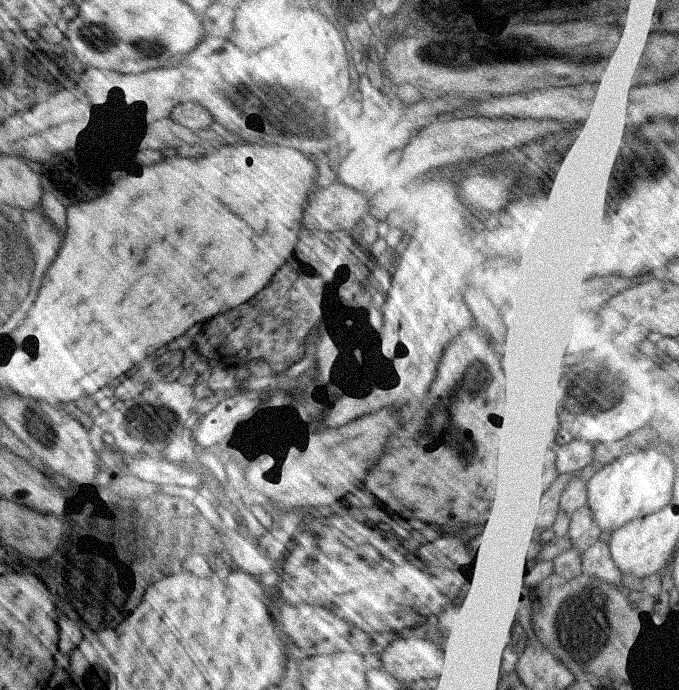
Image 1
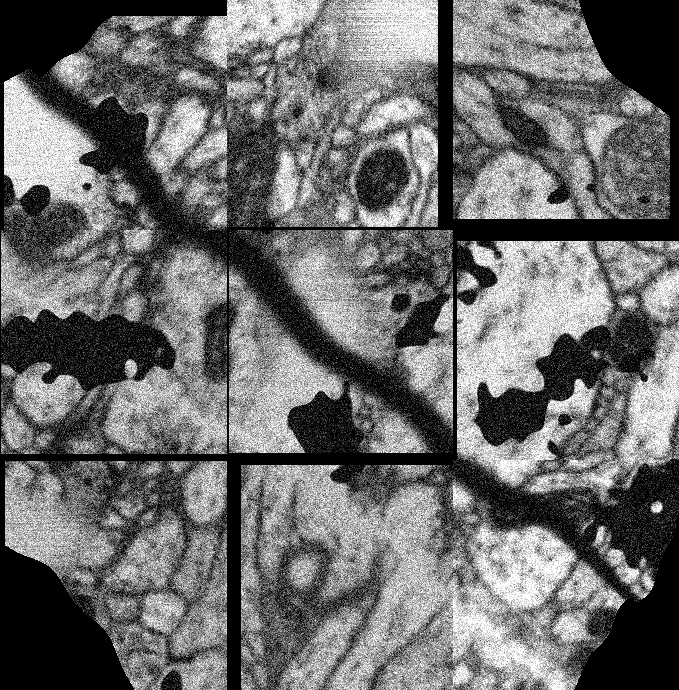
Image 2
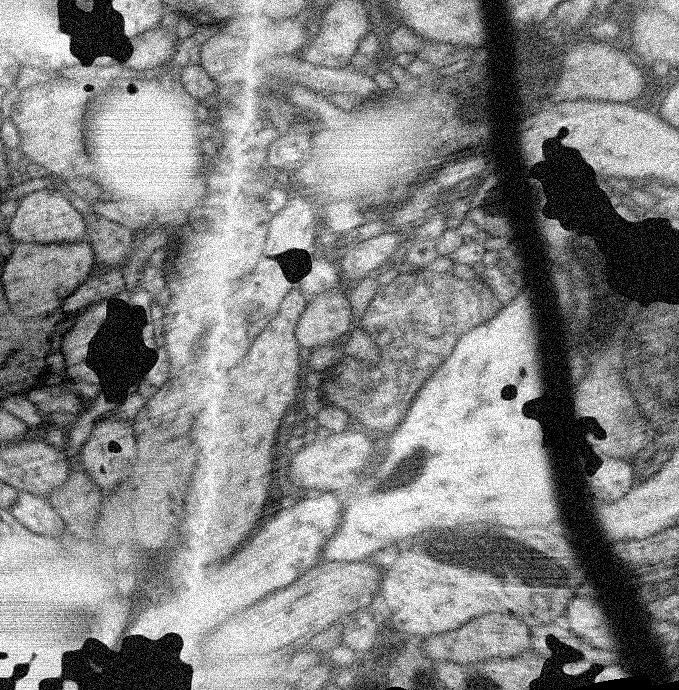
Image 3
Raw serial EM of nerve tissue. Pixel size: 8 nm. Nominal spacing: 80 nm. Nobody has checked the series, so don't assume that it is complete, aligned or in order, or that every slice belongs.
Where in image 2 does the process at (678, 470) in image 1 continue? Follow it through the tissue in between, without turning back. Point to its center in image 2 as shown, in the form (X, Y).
(17, 434)

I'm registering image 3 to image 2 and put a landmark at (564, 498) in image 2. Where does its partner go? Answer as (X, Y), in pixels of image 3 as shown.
(545, 559)

